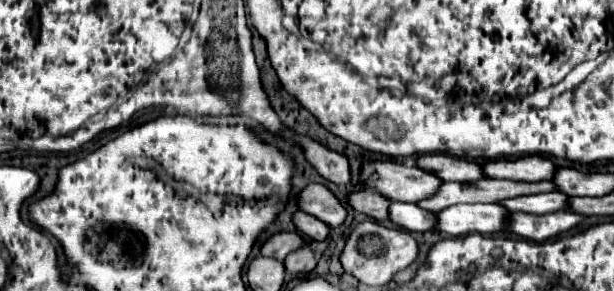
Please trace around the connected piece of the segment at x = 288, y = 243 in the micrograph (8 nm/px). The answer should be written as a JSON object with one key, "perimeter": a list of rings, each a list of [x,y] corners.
{"perimeter":[[[277,233],[269,241],[265,241],[265,245],[261,247],[261,255],[273,257],[277,261],[285,261],[289,253],[301,247],[305,247],[305,241],[303,237],[299,237],[299,233]]]}

